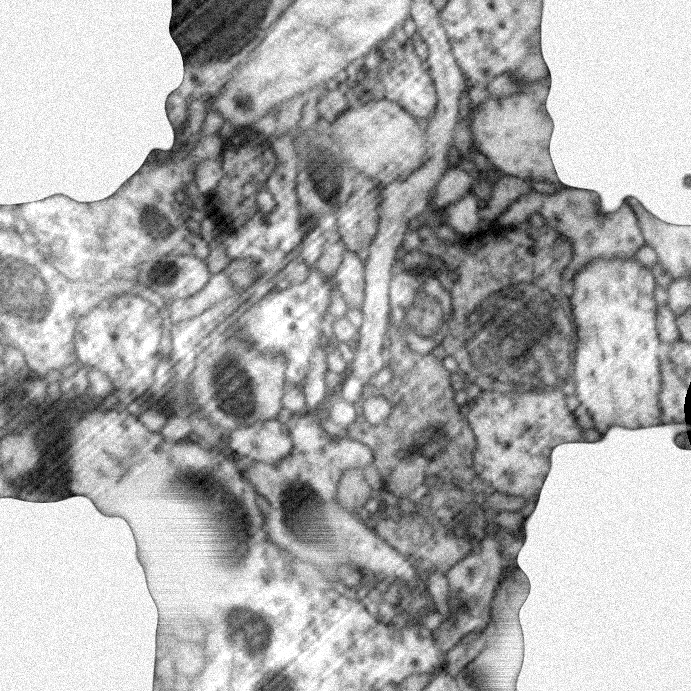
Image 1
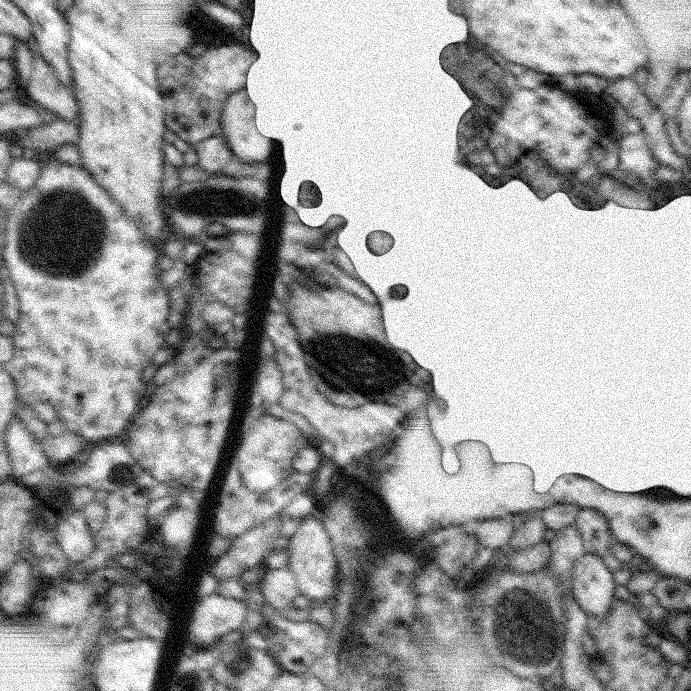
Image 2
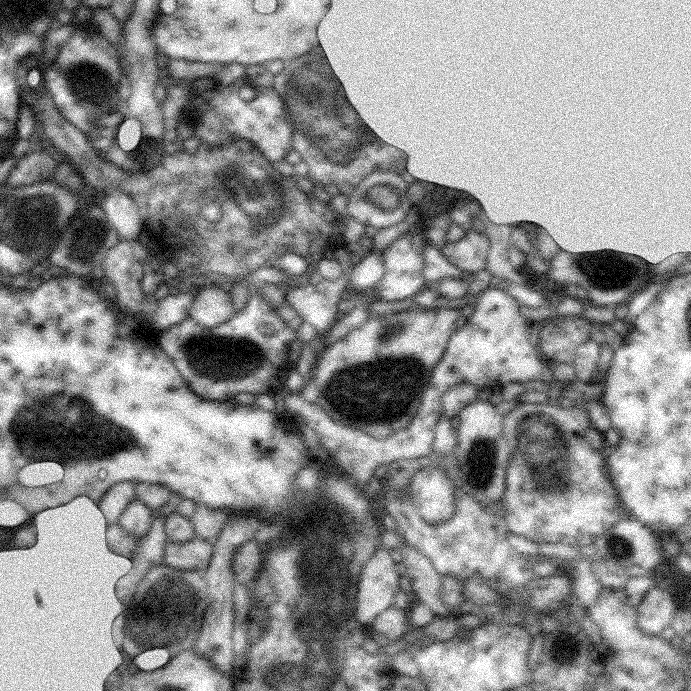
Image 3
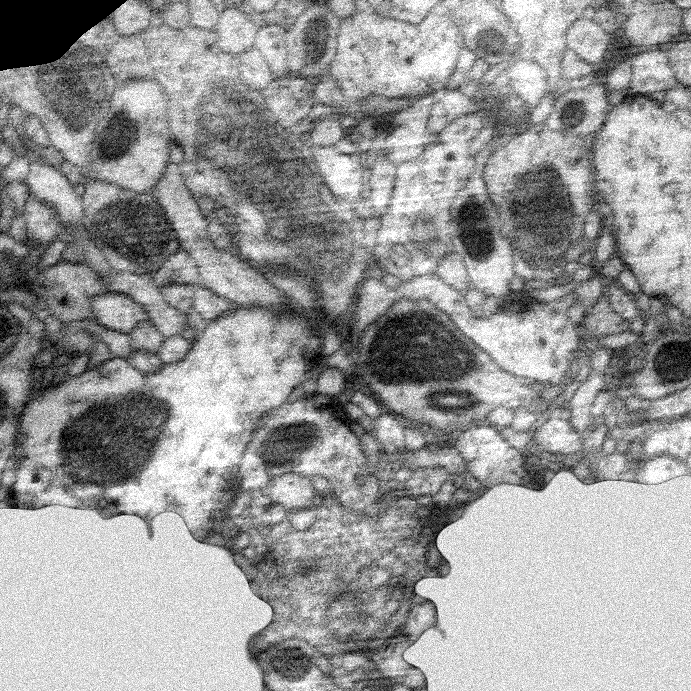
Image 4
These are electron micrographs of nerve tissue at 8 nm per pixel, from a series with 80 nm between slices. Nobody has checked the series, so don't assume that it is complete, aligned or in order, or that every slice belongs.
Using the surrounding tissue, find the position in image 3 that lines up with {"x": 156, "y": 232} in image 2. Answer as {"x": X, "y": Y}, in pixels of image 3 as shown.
{"x": 637, "y": 304}

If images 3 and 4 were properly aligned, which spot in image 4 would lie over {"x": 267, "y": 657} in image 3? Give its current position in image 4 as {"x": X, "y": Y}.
{"x": 208, "y": 149}

